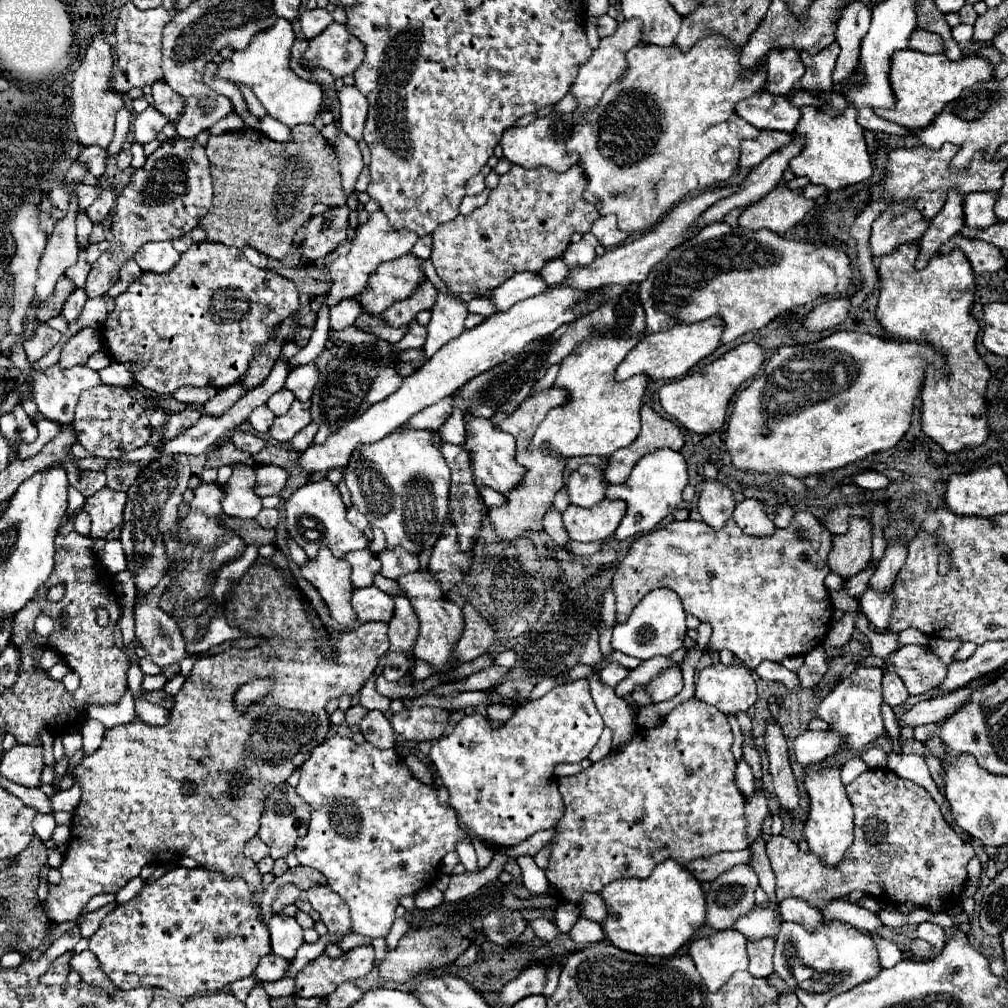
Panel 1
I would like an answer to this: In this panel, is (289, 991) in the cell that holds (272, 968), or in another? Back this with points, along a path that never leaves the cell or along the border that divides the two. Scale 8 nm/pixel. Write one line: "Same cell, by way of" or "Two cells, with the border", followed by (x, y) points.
Two cells, with the border (261, 984), (278, 981), (279, 979), (282, 979), (284, 977)

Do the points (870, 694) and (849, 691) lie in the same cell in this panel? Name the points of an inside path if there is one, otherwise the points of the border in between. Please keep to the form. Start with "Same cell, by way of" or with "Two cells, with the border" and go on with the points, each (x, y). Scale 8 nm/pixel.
Same cell, by way of (859, 694)

